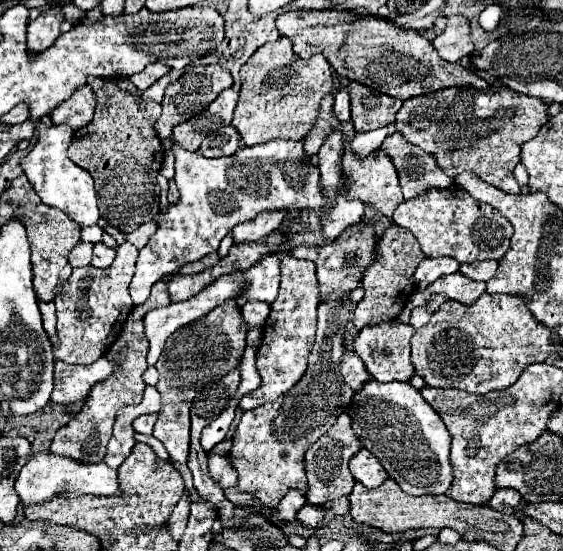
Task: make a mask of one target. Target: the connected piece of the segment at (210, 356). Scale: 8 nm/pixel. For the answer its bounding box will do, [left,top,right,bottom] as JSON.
[154,301,246,463]

